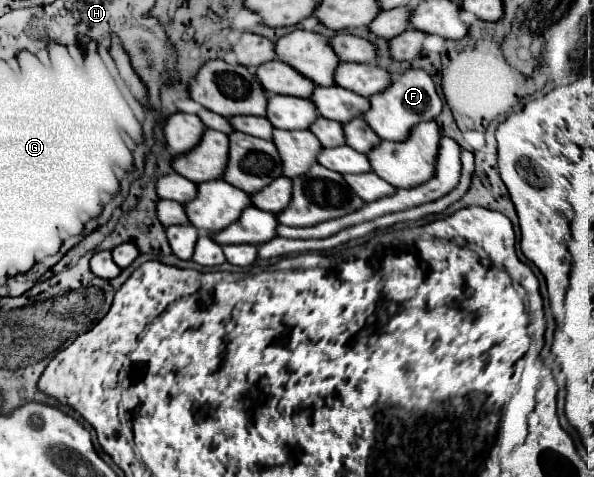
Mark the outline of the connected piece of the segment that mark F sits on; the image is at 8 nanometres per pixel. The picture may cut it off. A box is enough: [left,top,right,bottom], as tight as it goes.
[364,70,442,142]

